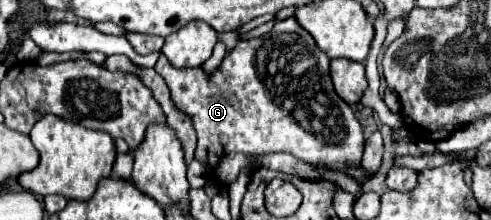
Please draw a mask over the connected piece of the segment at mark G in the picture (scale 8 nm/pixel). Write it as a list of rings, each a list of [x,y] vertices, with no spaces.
[[[290,16],[282,22],[276,22],[268,34],[238,42],[212,76],[206,76],[202,68],[176,68],[164,54],[160,55],[154,69],[168,84],[174,104],[192,116],[192,124],[198,132],[196,158],[206,168],[208,180],[216,180],[220,186],[228,186],[234,182],[242,168],[252,168],[248,156],[270,152],[286,152],[308,164],[340,172],[360,164],[365,143],[362,126],[356,120],[352,108],[334,92],[328,64],[330,58]]]

